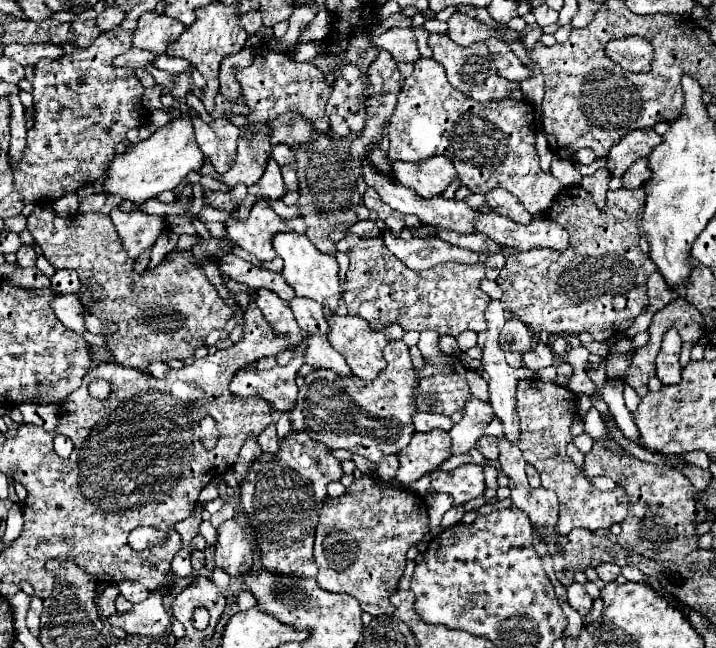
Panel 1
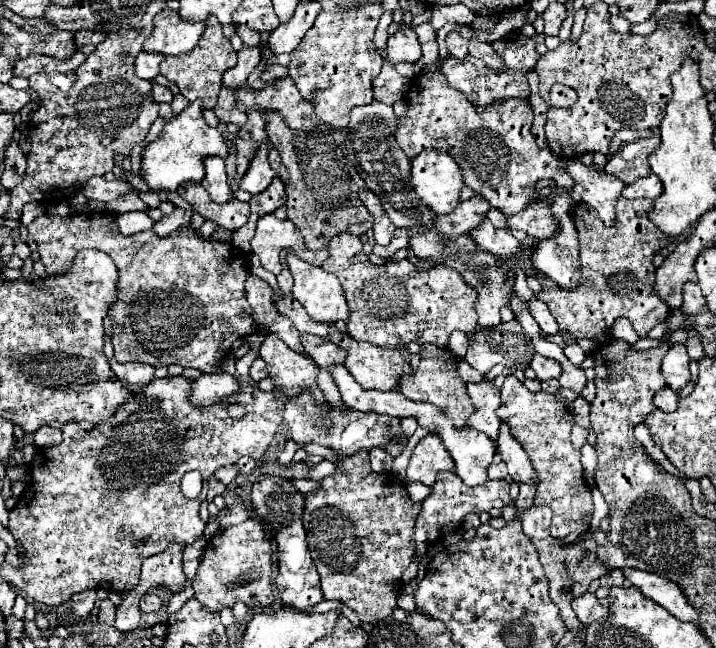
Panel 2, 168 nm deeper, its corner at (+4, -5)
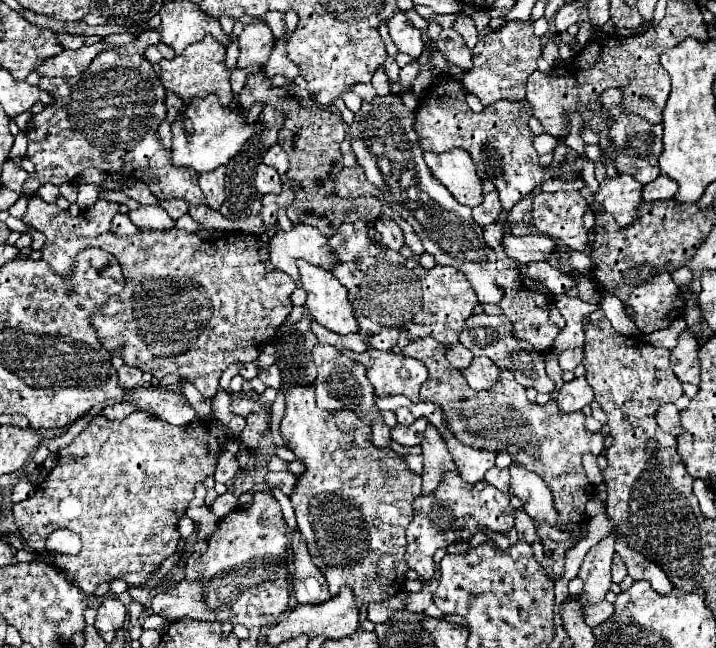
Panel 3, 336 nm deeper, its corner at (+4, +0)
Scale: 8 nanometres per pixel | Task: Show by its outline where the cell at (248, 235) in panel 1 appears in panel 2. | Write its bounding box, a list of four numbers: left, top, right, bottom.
[250,213,304,275]

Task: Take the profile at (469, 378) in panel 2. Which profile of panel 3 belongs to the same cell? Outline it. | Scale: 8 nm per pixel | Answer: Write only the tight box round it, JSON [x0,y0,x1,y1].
[446,344,474,370]

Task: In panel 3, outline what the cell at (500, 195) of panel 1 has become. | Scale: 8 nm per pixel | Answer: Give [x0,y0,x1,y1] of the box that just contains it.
[532,192,592,258]

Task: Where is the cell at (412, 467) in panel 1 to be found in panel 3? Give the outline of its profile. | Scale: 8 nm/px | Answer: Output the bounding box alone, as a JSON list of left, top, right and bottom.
[422,424,458,494]

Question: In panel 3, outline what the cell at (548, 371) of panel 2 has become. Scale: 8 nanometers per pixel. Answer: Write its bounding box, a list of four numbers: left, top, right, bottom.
[560,348,584,370]

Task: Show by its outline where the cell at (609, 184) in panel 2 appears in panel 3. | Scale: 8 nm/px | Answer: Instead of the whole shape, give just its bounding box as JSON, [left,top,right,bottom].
[596,174,642,226]

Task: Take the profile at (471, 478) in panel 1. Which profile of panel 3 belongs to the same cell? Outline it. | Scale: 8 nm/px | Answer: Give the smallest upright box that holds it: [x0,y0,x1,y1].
[406,472,514,582]

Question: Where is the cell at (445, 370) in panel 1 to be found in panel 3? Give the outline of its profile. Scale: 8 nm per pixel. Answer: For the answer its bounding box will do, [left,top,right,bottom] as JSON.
[402,338,604,518]

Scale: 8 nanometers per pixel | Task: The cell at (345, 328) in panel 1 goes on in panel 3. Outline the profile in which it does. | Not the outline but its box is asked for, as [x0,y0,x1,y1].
[342,350,428,402]

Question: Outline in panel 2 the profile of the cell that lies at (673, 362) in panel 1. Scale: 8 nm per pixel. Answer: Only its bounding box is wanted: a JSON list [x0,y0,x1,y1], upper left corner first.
[662,343,690,391]

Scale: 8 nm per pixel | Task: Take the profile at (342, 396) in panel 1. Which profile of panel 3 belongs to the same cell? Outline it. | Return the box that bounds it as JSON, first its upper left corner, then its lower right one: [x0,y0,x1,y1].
[392,418,428,446]

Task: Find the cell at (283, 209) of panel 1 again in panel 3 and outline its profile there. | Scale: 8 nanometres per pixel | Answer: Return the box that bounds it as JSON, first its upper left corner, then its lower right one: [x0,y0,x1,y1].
[24,30,204,204]

